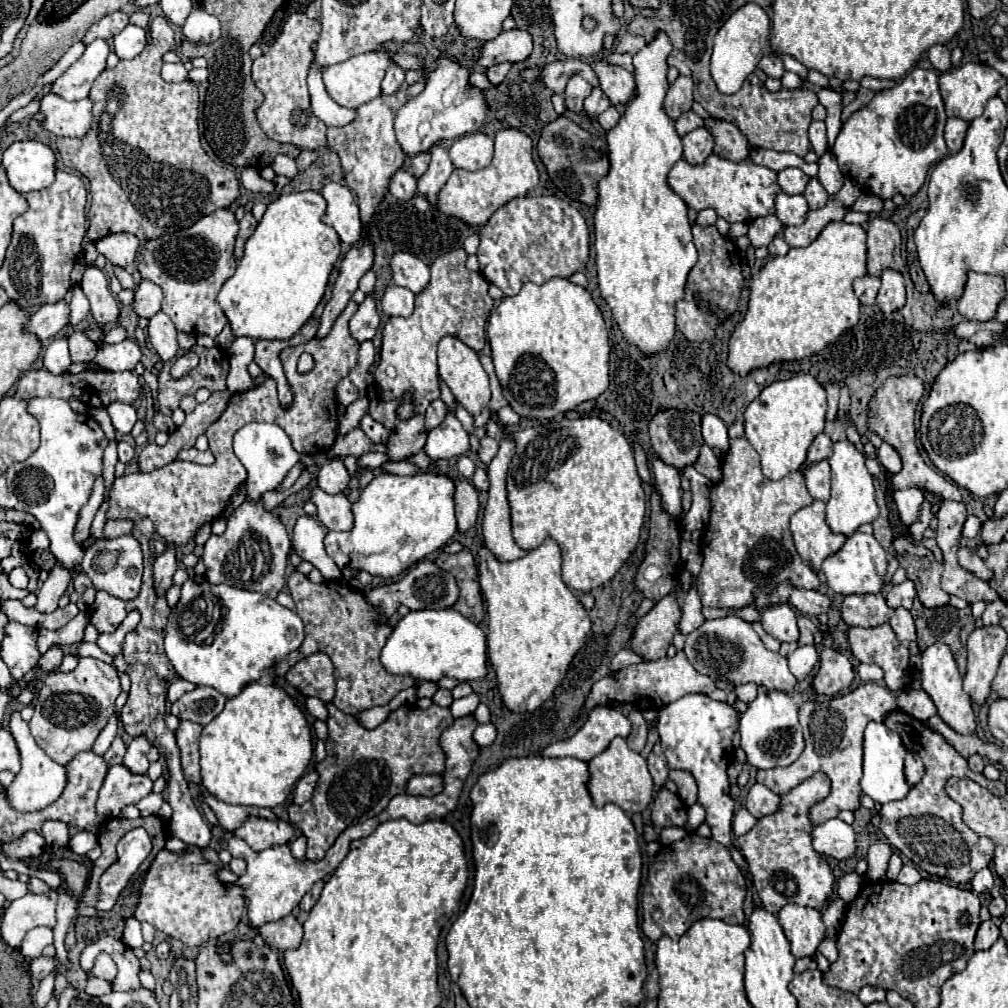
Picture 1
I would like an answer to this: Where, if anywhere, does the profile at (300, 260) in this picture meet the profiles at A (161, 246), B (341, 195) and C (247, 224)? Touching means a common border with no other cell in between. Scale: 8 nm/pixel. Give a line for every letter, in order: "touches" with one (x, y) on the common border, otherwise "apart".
A: touches (220, 289)
B: touches (324, 214)
C: touches (248, 239)

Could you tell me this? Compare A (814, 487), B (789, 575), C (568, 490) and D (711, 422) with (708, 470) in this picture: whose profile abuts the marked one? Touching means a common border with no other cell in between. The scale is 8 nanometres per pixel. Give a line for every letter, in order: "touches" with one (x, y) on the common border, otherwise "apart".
A: apart
B: touches (722, 472)
C: apart
D: touches (712, 451)

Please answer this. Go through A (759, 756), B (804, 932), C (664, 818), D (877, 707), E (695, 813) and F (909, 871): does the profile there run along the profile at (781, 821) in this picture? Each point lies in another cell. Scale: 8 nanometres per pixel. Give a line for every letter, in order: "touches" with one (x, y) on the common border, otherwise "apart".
A: apart
B: touches (799, 905)
C: apart
D: touches (818, 801)
E: apart
F: apart

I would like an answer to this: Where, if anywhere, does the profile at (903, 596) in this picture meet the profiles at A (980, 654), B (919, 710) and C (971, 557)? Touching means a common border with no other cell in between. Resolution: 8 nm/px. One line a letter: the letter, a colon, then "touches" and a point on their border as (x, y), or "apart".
A: apart
B: apart
C: apart

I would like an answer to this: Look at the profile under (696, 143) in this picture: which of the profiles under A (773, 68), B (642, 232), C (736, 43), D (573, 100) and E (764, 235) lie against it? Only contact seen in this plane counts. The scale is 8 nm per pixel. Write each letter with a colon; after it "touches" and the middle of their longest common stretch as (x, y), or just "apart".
A: apart
B: touches (682, 147)
C: apart
D: apart
E: apart

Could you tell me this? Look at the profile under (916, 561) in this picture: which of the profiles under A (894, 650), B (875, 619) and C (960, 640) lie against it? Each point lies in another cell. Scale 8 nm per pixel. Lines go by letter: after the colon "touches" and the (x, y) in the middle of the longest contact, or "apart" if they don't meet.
A: apart
B: apart
C: touches (930, 607)

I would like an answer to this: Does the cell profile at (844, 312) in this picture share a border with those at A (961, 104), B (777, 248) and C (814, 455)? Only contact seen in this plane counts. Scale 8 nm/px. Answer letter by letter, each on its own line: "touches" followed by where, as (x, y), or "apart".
A: apart
B: touches (782, 255)
C: apart

